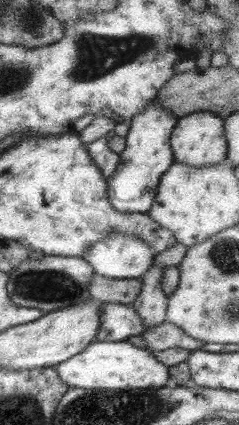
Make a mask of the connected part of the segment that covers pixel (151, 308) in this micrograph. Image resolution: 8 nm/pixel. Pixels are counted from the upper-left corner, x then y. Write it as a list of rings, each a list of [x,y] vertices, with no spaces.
[[[152,266],[141,278],[143,288],[132,307],[143,319],[145,330],[166,320],[168,296],[161,288],[161,278],[167,266]]]

